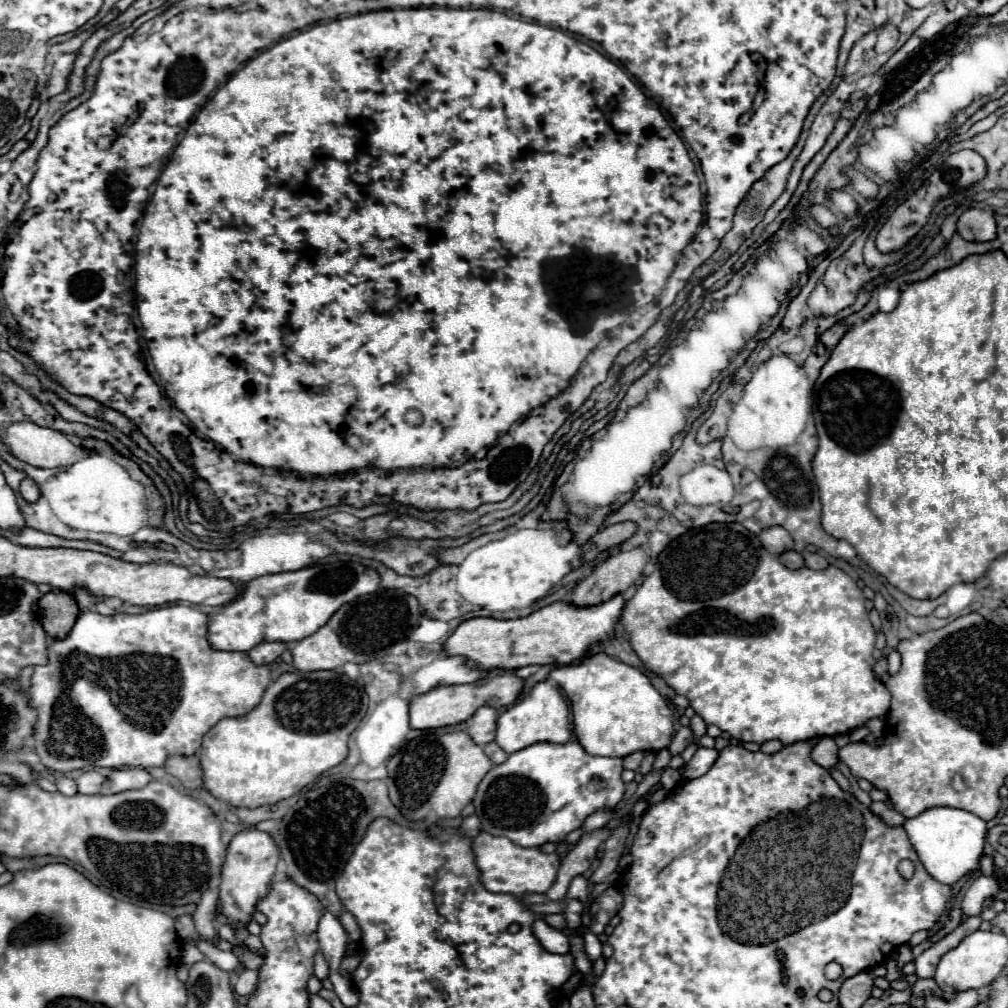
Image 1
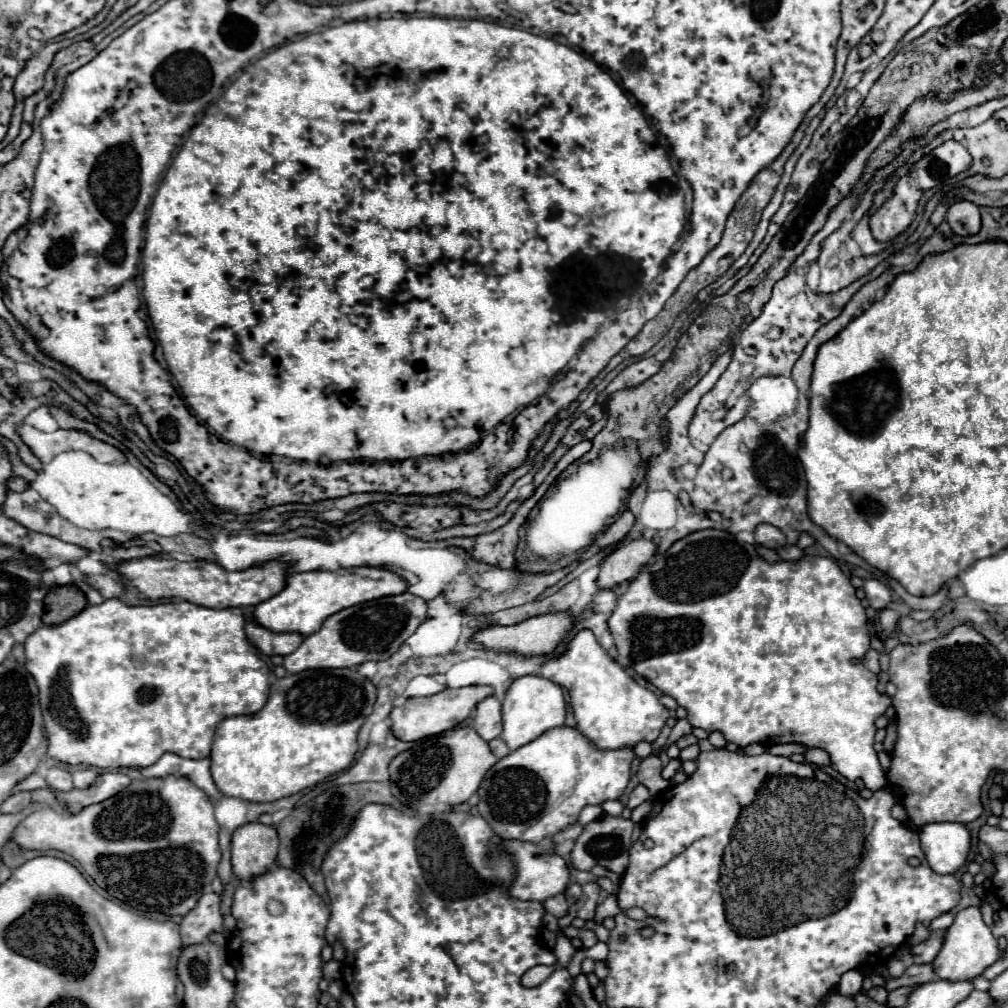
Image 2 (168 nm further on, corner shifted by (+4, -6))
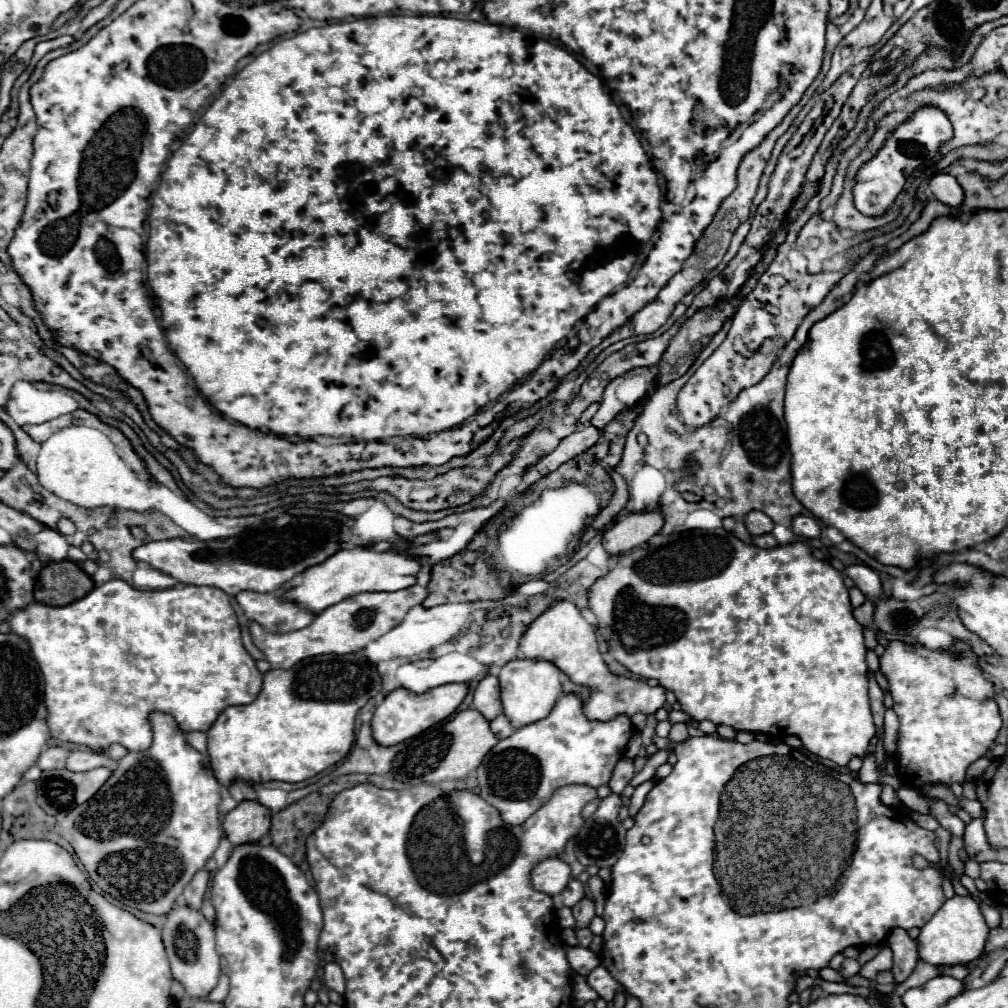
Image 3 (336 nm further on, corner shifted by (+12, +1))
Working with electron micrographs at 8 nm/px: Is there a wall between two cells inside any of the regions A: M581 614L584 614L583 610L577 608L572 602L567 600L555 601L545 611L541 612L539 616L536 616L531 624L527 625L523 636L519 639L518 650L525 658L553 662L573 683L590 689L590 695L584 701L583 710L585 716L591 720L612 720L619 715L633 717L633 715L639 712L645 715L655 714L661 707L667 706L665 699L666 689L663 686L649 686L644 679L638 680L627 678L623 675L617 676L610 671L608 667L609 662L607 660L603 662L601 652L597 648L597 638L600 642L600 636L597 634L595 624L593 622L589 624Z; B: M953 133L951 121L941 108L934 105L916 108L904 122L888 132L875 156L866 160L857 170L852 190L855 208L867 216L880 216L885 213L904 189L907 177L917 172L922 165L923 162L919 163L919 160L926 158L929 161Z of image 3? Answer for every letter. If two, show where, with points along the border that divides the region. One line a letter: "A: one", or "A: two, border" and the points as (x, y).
A: one
B: one

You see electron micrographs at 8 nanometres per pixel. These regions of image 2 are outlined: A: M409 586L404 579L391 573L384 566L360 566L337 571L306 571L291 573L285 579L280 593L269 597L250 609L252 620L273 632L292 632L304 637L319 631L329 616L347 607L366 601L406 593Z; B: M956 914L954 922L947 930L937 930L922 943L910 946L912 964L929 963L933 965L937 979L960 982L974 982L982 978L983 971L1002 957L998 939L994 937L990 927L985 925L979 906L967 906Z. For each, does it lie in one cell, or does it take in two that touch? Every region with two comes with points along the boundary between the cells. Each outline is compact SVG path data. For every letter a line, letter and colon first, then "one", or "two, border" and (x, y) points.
A: one
B: two, border (946, 930), (940, 949), (930, 963)

